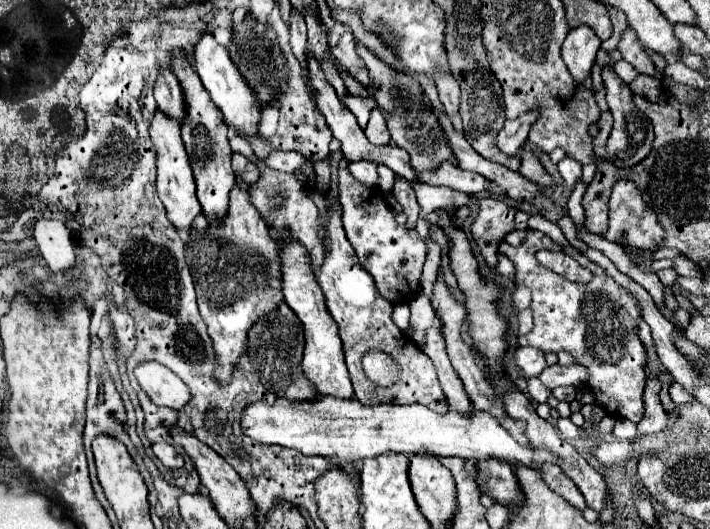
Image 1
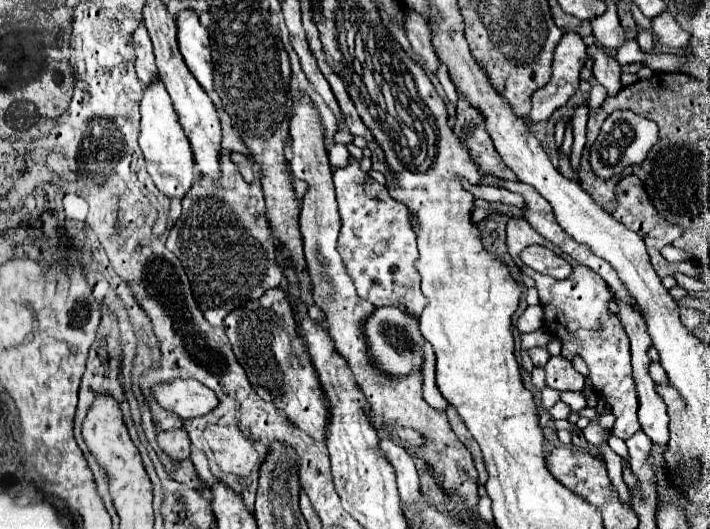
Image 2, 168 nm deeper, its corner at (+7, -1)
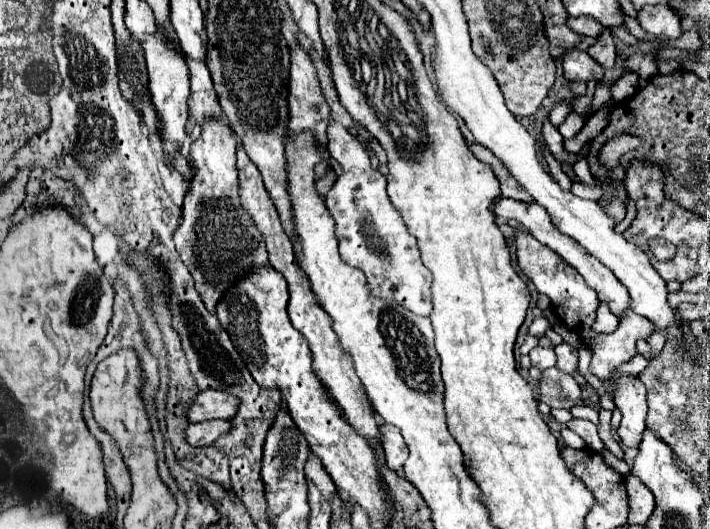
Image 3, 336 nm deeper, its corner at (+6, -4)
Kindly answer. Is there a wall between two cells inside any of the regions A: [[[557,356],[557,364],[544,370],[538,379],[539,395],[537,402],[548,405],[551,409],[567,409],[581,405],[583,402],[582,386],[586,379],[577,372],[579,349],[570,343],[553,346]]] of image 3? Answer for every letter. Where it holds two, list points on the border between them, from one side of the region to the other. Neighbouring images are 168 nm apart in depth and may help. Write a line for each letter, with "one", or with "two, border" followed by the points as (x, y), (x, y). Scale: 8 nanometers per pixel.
A: two, border (555, 367), (557, 366), (567, 372), (581, 386)

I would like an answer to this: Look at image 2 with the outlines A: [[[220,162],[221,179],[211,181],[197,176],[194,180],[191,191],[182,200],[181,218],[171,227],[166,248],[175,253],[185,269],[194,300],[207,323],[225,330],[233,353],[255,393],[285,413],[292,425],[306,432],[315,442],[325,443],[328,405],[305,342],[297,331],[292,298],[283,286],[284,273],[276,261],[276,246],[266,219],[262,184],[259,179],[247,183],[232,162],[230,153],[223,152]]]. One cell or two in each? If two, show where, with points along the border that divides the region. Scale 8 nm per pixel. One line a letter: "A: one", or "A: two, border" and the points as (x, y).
A: two, border (282, 285), (267, 289), (255, 299), (243, 301), (224, 319), (224, 328)

